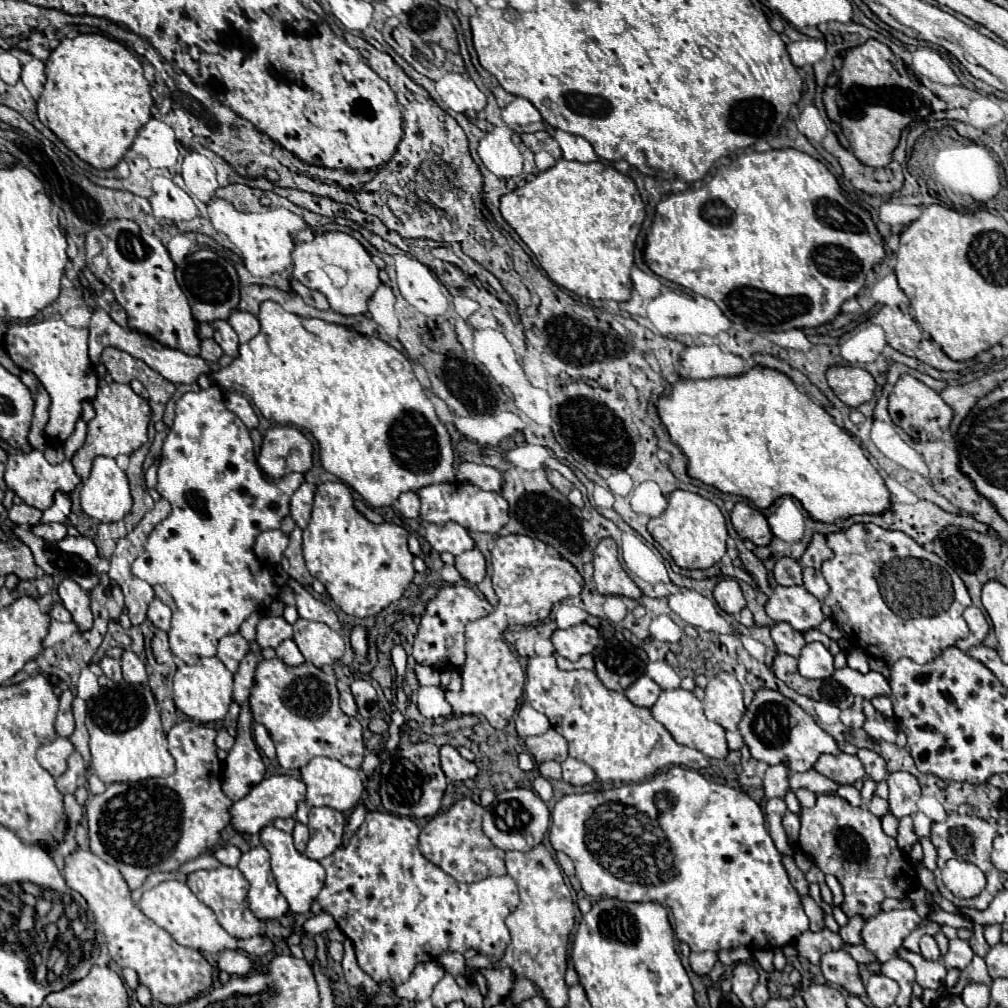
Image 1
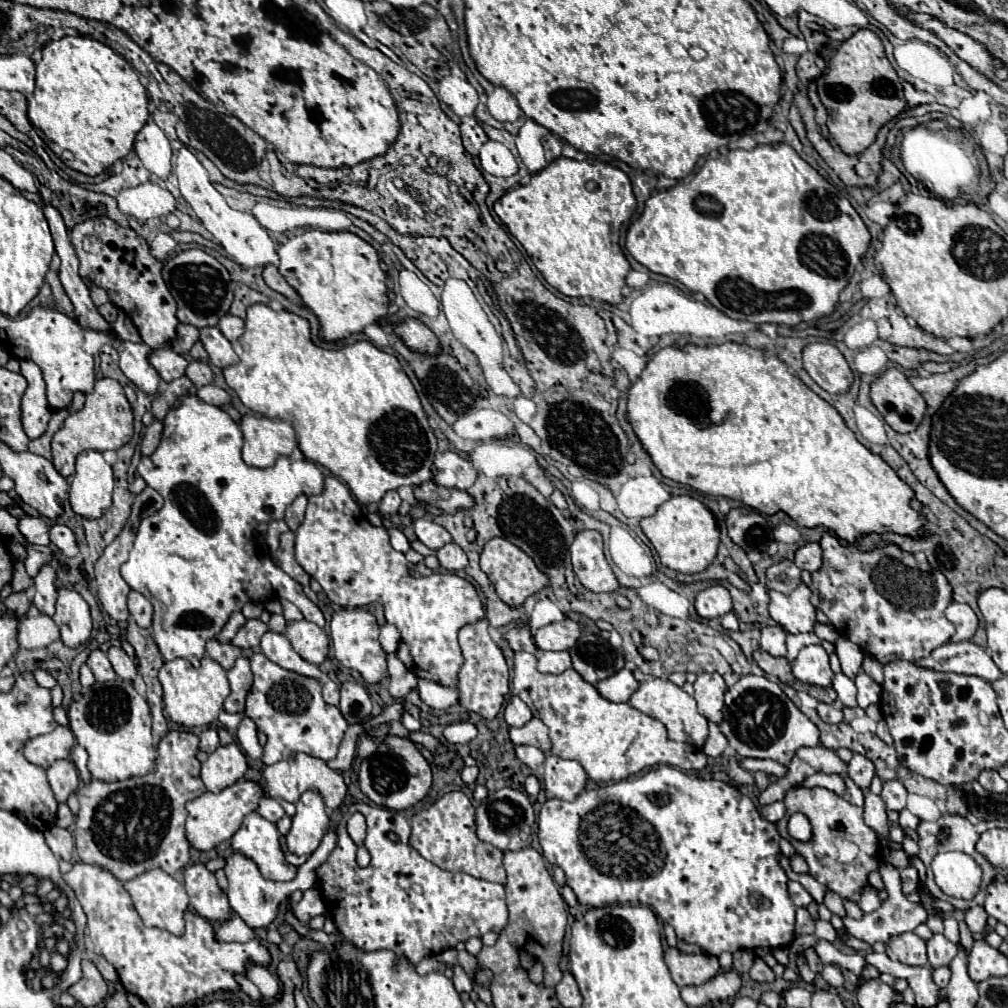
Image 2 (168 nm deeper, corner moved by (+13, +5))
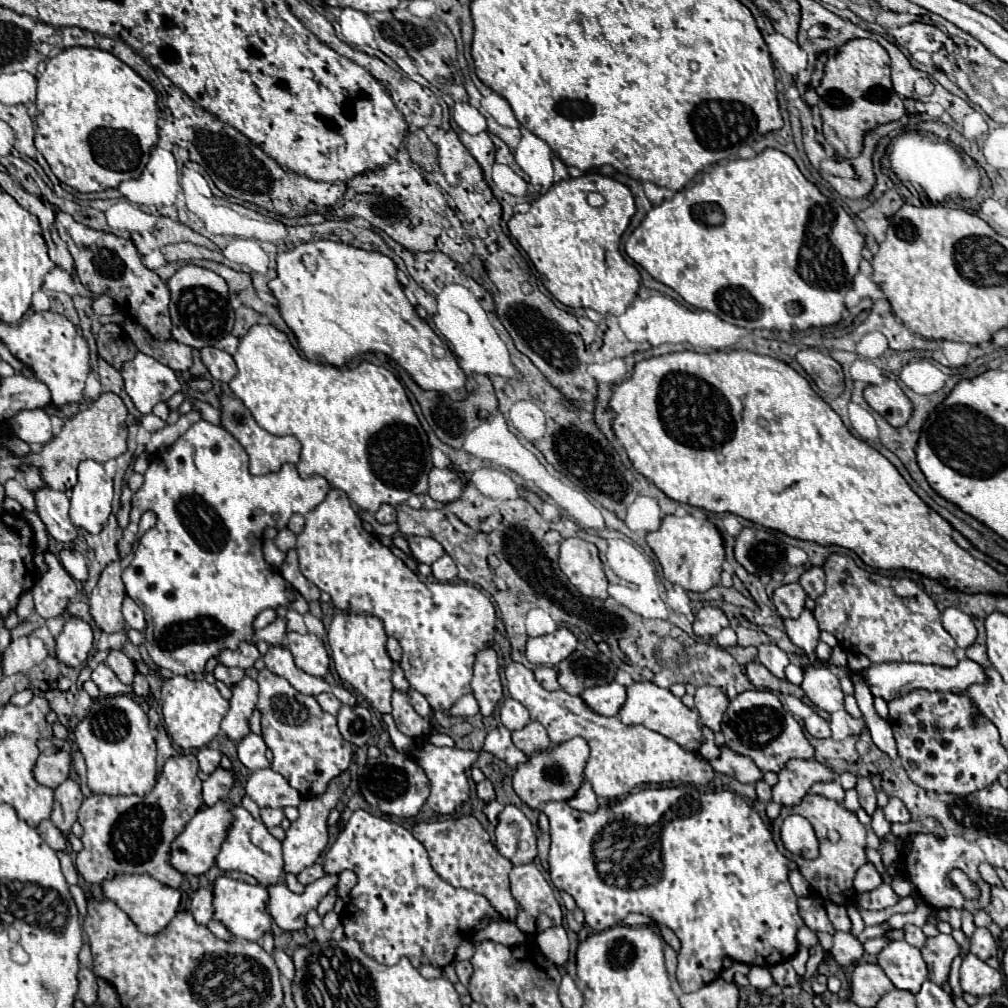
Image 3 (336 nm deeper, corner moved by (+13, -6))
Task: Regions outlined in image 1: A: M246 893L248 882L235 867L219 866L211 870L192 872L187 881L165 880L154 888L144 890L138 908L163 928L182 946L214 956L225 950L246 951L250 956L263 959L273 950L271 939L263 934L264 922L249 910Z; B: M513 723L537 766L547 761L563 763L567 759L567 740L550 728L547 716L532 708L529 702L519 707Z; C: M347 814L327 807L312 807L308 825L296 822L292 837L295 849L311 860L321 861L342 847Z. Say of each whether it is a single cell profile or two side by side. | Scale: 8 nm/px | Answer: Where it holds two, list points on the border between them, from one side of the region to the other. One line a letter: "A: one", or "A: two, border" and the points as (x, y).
A: two, border (186, 881), (186, 885), (212, 911), (216, 921), (235, 938), (246, 938), (262, 934)
B: two, border (549, 726), (543, 733), (529, 735), (524, 739)
C: two, border (308, 825), (309, 838), (304, 853)

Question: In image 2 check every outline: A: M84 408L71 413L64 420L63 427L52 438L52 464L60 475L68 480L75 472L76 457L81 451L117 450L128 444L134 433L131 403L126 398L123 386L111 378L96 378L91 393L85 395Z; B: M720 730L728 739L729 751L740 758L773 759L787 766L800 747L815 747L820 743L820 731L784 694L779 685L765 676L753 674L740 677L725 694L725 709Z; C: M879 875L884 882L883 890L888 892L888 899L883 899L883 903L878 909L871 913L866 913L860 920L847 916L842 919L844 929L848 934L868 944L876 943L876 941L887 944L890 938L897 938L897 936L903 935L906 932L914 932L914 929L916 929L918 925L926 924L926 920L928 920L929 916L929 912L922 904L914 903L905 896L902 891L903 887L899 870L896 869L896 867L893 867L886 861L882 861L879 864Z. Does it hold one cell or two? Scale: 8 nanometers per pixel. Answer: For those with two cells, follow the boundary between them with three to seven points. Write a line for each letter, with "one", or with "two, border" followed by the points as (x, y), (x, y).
A: one
B: one
C: one

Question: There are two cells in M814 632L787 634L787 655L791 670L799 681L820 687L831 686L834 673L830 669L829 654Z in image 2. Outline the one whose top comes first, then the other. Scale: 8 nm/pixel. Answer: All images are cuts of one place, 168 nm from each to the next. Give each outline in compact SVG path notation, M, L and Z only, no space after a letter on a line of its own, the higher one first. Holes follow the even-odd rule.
M814 632L787 634L786 646L787 655L785 656L789 662L794 662L794 659L798 656L800 650L807 645L818 645L820 639L814 634Z
M821 644L807 645L791 662L791 670L799 681L820 687L831 686L834 673L830 669L829 654Z

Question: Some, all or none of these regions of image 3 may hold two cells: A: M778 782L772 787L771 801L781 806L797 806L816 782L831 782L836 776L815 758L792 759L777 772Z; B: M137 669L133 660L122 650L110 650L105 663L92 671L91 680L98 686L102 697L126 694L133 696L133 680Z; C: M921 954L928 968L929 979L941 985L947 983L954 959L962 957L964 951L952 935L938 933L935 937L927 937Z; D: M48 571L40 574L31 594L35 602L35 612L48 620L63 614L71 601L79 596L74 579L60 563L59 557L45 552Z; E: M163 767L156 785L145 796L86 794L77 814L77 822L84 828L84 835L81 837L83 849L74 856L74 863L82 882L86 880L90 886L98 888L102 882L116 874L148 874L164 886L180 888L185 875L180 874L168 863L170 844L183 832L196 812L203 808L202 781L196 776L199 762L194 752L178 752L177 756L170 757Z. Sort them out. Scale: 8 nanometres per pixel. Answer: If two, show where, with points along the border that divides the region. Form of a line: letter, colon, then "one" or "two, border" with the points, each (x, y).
A: one
B: two, border (104, 663), (120, 681), (130, 685)
C: one
D: one
E: one

